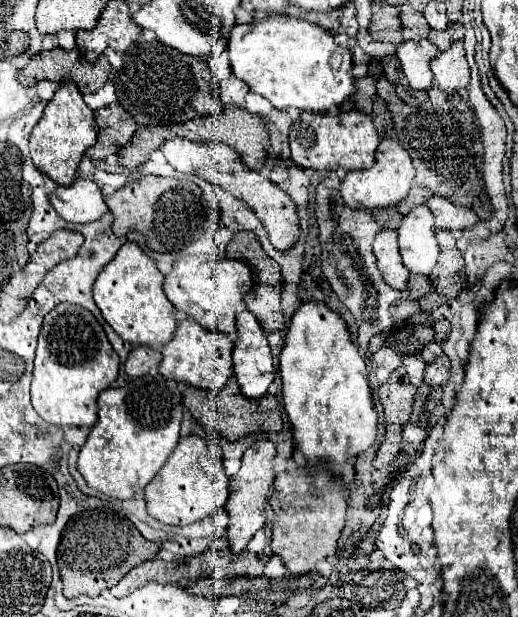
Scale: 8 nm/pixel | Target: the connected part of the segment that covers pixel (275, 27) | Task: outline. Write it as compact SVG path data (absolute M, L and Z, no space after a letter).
M267 16L249 24L235 24L227 42L227 52L233 74L239 80L245 80L251 92L267 98L277 110L295 106L307 112L327 112L333 104L341 104L353 94L355 78L351 76L351 56L341 54L333 36L323 32L317 24L309 24L293 16Z

